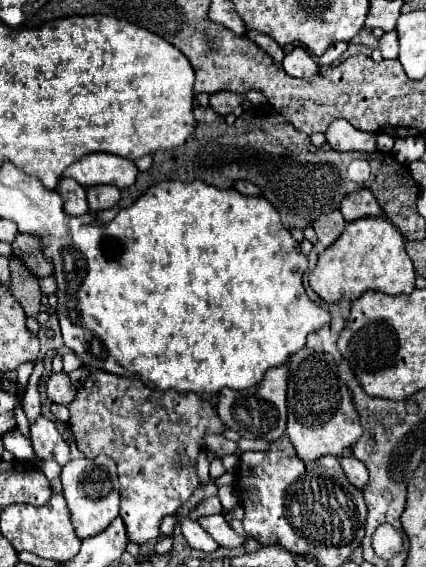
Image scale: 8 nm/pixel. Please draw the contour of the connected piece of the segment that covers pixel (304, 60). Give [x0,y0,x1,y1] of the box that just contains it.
[283,47,317,79]

